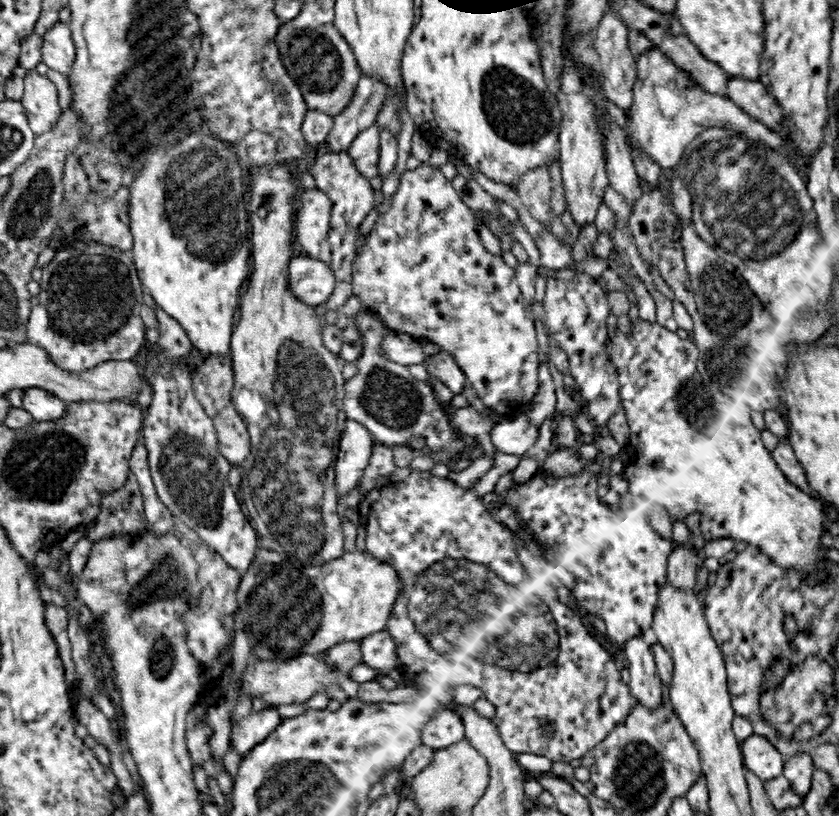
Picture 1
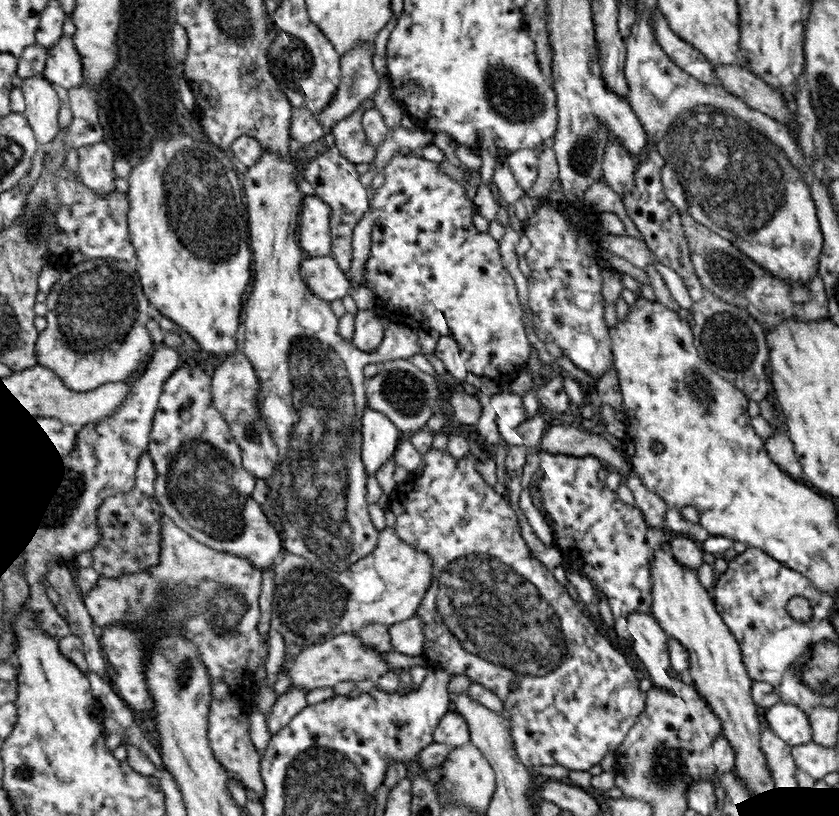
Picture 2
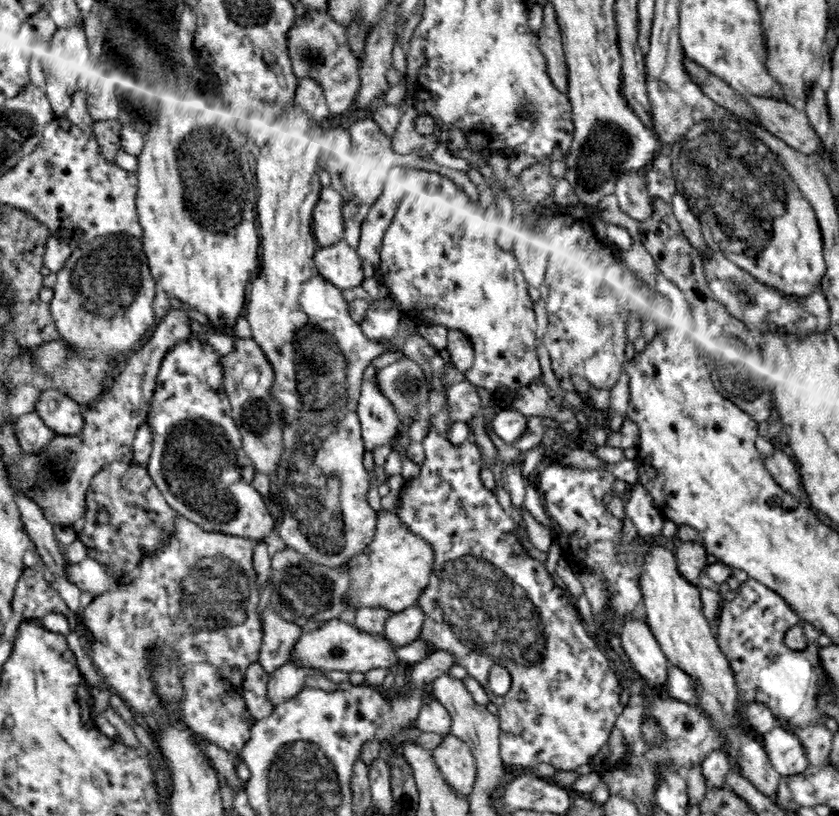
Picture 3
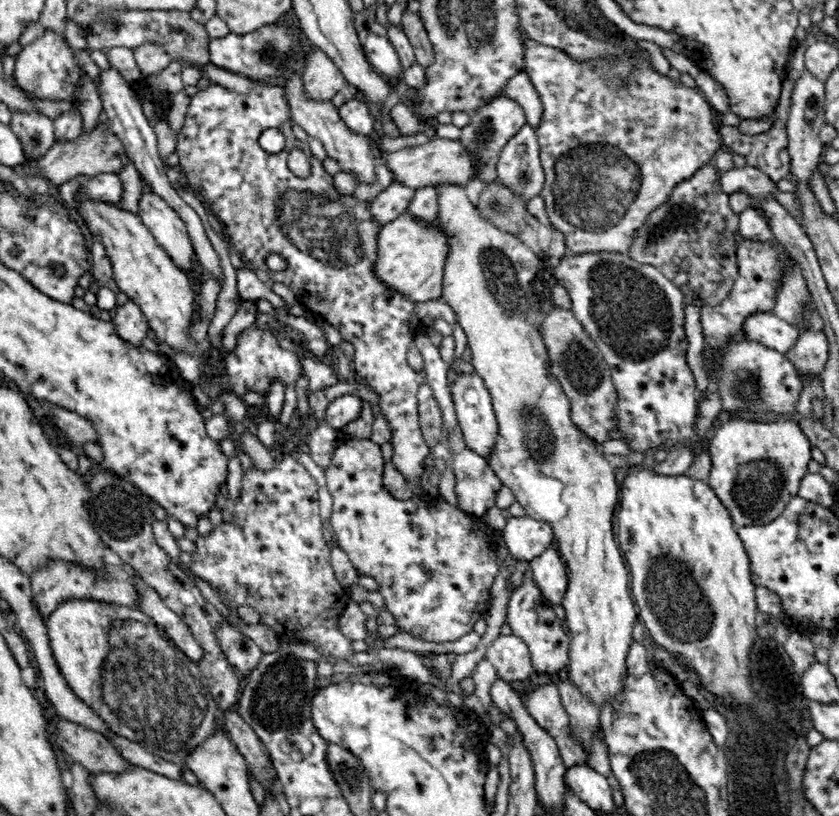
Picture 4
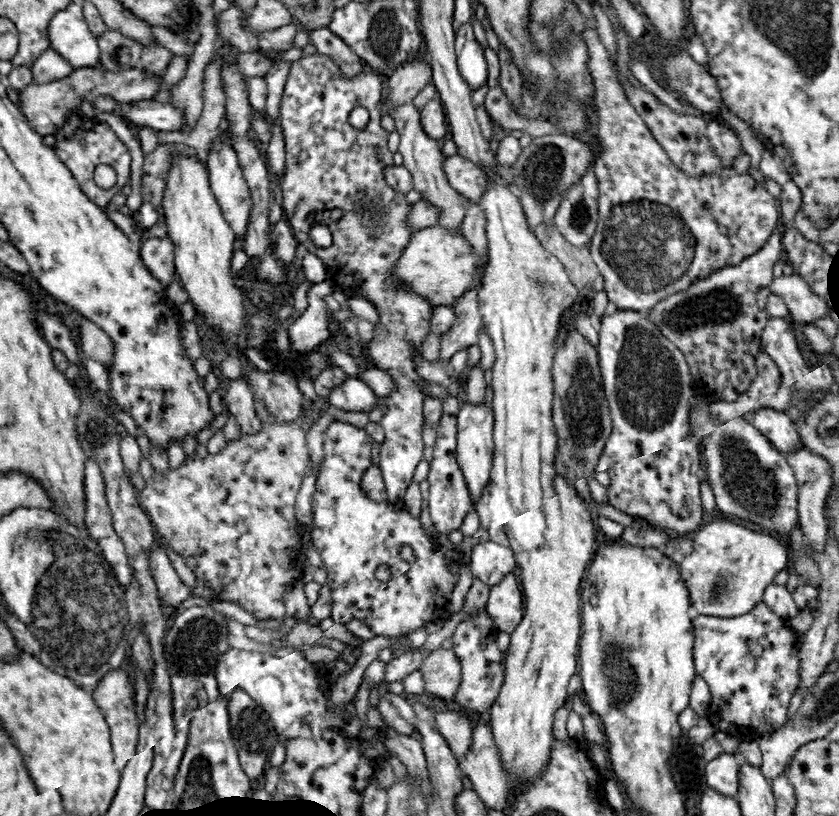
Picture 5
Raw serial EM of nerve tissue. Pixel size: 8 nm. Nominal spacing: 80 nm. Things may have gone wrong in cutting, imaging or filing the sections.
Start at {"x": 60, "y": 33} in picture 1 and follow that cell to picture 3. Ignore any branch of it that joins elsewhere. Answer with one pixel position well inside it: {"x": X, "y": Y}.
{"x": 72, "y": 44}

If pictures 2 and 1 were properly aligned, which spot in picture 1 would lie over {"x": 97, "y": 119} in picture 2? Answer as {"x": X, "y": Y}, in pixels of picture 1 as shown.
{"x": 94, "y": 110}

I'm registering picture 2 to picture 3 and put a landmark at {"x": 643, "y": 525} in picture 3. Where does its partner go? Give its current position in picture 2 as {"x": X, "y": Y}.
{"x": 638, "y": 502}

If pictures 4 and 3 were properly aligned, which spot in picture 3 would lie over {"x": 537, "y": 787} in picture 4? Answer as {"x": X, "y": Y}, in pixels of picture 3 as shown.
{"x": 371, "y": 11}

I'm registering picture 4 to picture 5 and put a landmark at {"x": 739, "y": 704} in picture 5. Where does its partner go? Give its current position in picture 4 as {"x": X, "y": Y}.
{"x": 814, "y": 603}

